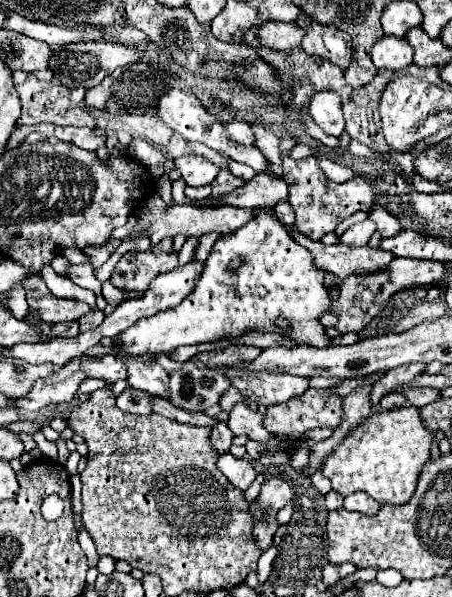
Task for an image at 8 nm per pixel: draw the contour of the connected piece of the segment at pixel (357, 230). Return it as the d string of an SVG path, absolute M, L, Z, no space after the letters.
M364 220L360 224L354 224L350 226L342 236L340 236L340 242L346 244L346 246L366 246L370 236L374 234L376 230L376 224L372 220Z

